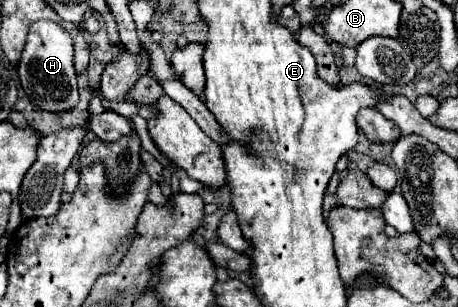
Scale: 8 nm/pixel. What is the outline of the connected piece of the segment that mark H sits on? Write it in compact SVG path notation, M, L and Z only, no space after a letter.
M35 21L31 25L17 73L27 97L43 111L65 113L71 111L79 101L77 77L73 69L73 41L69 33L55 21Z

